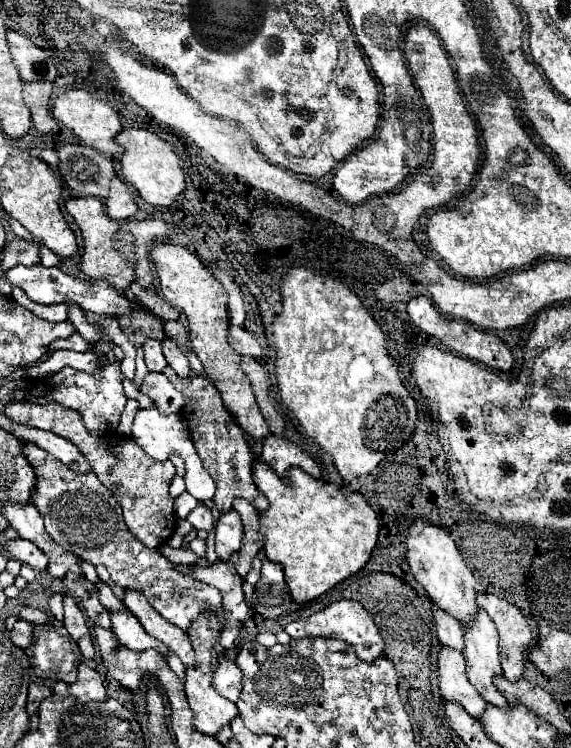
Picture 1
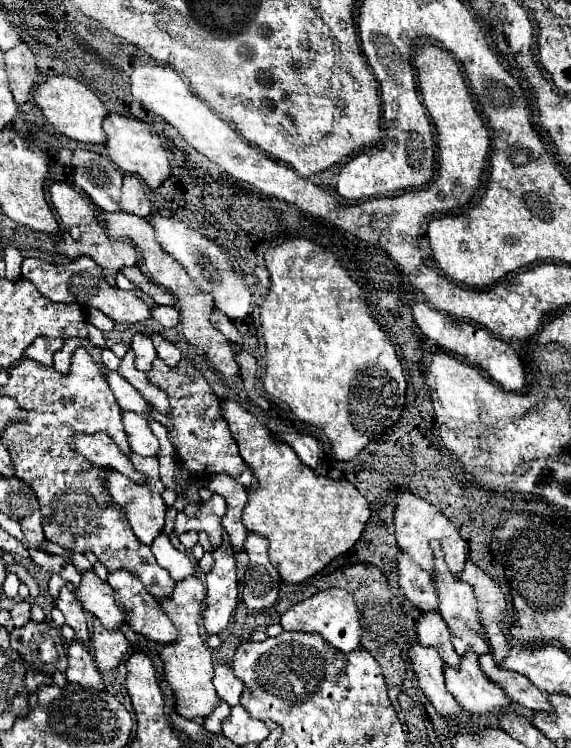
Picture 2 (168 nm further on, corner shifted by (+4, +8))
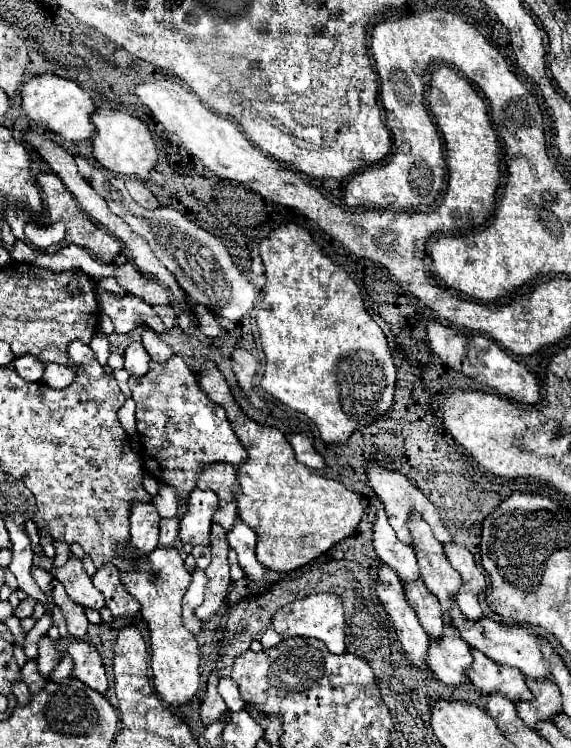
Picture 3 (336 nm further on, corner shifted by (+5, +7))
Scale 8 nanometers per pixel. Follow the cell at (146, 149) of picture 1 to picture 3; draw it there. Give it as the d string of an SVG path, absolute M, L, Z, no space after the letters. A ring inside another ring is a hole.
M104 107L94 111L92 123L96 127L92 145L94 145L94 157L98 159L98 163L114 173L122 173L122 175L148 181L150 171L156 167L156 161L158 161L158 151L156 151L156 145L154 145L154 139L148 127L140 119L128 113L122 113L116 109L104 109Z

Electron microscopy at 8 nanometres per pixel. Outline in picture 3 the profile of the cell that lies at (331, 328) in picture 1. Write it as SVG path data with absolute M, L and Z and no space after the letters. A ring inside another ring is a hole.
M288 223L274 229L272 235L260 243L260 257L266 269L264 299L256 315L266 355L266 371L260 385L290 409L310 417L318 425L324 443L344 443L354 431L368 427L392 407L396 367L386 335L364 309L360 289L350 275L320 249L312 235L300 225Z

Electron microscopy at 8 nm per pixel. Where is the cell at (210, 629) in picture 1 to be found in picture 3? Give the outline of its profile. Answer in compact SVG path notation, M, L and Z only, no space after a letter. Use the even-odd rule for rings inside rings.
M156 547L148 555L148 565L140 565L140 569L132 573L122 573L122 581L128 593L138 599L142 617L148 623L152 649L150 665L156 691L162 701L172 707L188 705L200 689L200 647L194 633L182 625L182 597L192 583L192 573L174 547Z

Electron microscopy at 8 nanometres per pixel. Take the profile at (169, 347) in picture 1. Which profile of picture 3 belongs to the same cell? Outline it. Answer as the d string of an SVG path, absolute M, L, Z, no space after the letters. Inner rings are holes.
M146 329L146 331L142 333L142 343L144 343L148 355L150 355L156 363L164 363L164 361L168 361L168 359L174 355L172 347L170 347L168 343L164 343L152 329Z

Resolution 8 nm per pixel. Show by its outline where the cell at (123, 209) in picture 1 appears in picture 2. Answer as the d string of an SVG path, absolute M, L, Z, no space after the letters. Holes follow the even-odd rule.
M127 174L123 178L123 196L121 196L121 210L135 216L149 216L151 214L151 200L143 192L141 178Z

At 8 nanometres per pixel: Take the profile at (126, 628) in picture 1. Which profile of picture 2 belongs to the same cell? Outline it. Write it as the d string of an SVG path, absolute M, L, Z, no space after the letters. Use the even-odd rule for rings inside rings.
M91 570L81 572L81 584L75 586L73 592L81 602L81 606L87 612L95 614L105 628L113 630L113 628L119 628L121 624L127 624L125 612L115 604L113 588L101 578L97 578L95 572Z

